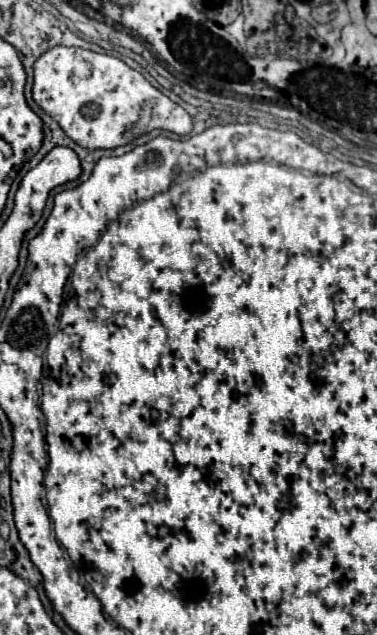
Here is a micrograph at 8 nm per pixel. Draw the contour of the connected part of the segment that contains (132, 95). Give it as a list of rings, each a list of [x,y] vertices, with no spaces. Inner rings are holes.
[[[57,45],[45,51],[33,63],[33,99],[47,115],[59,123],[69,139],[85,149],[115,149],[153,129],[167,129],[177,135],[189,135],[193,129],[191,115],[159,89],[155,89],[139,71],[131,69],[113,55],[87,51],[81,47]]]

